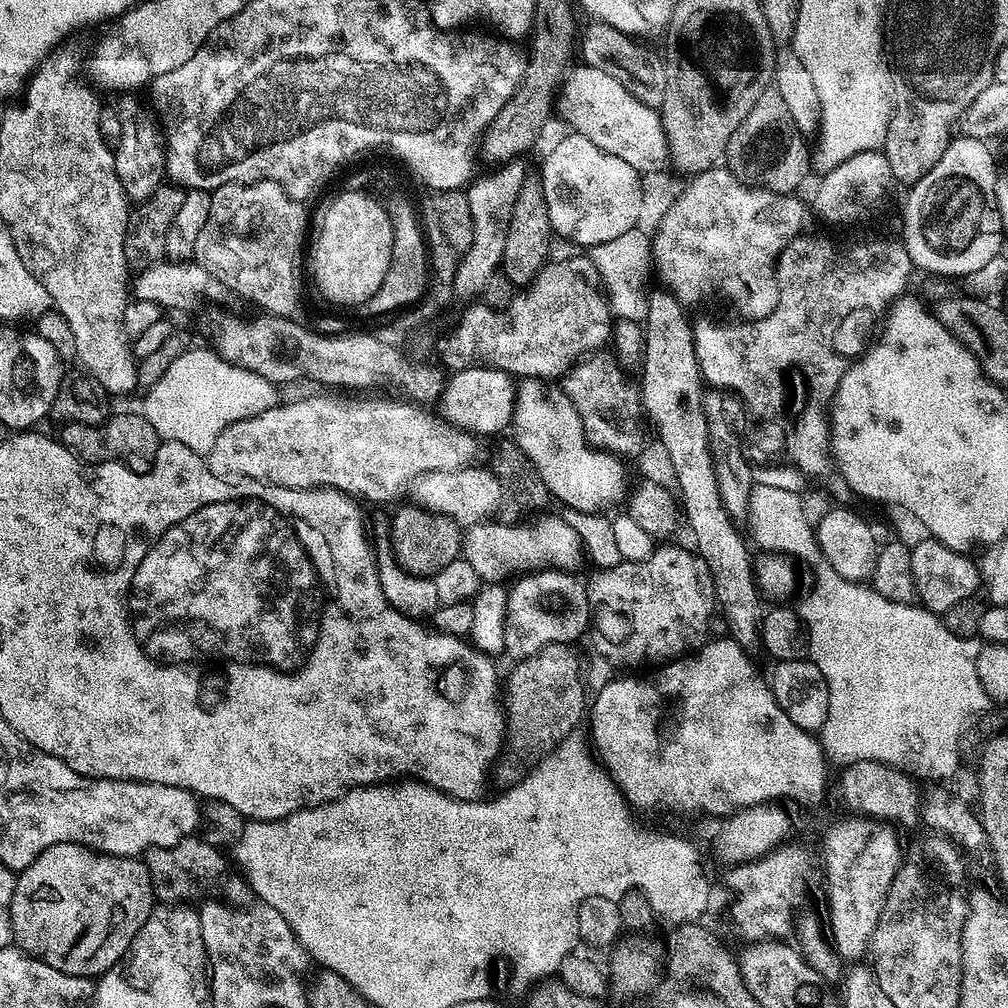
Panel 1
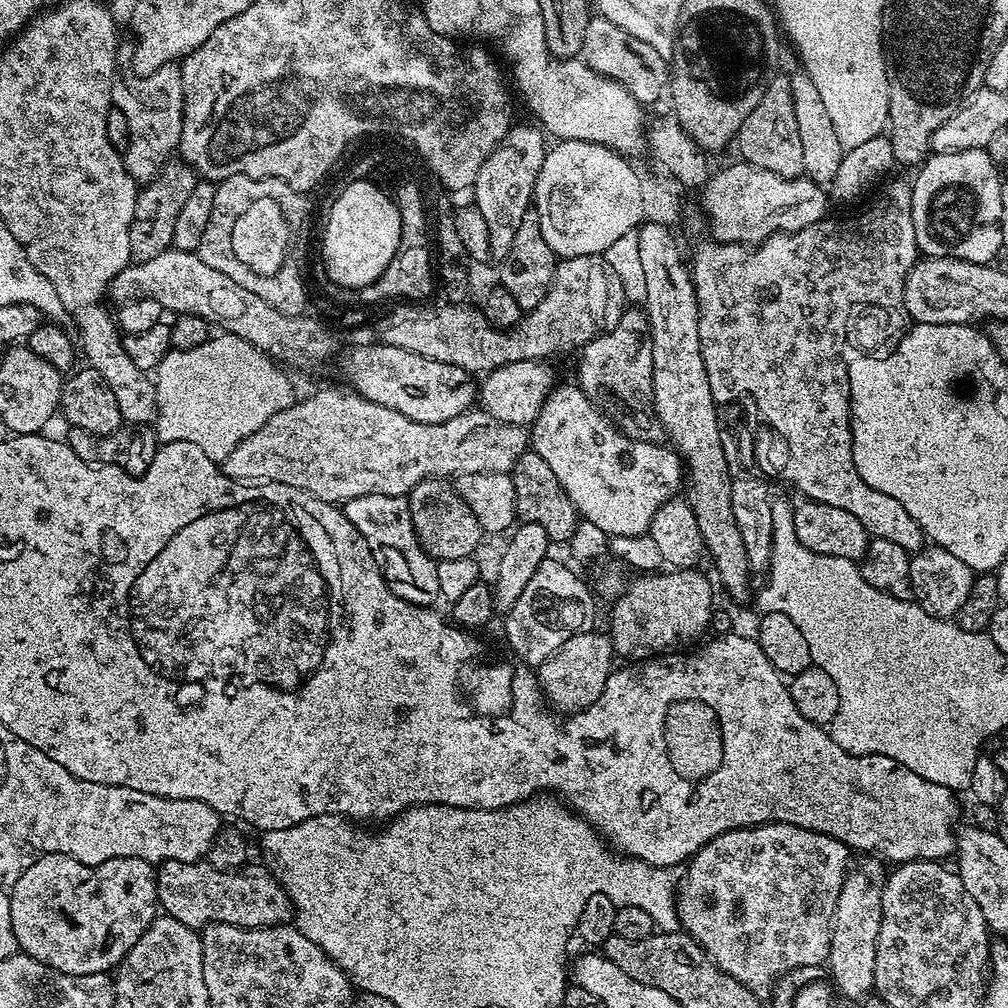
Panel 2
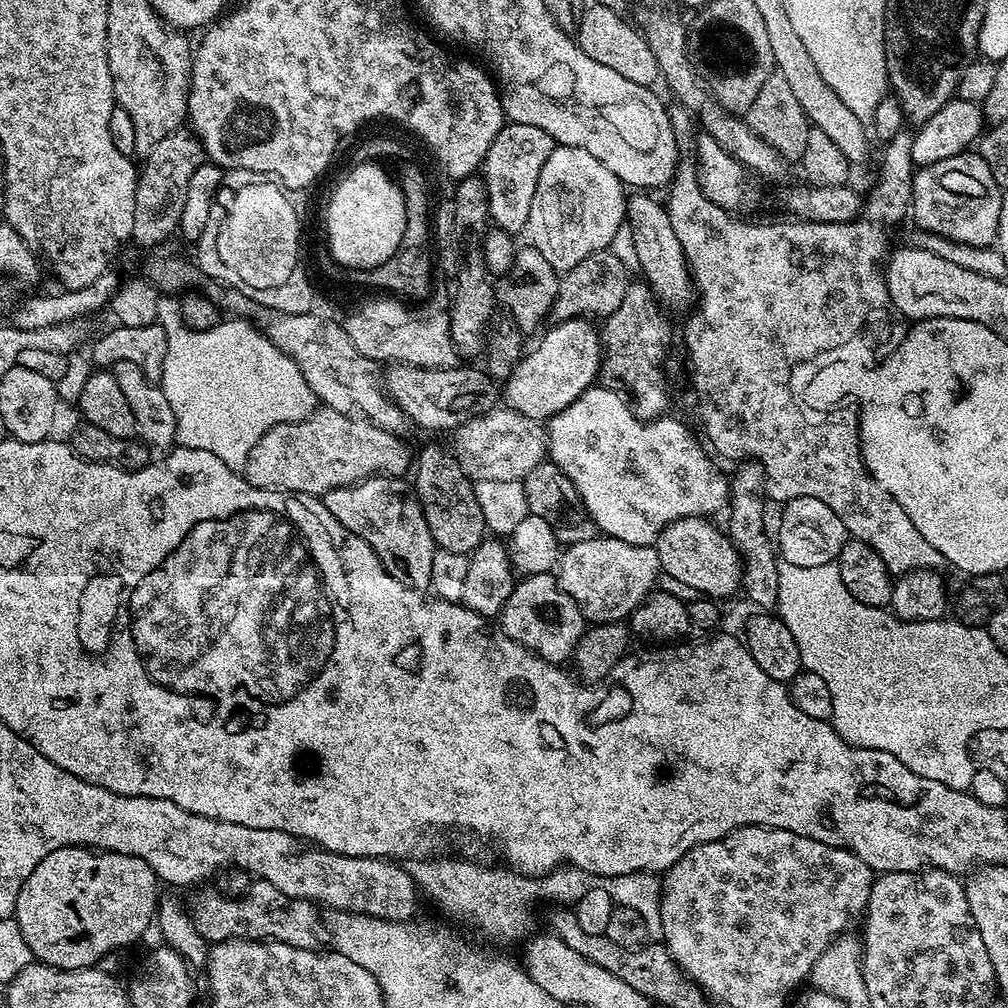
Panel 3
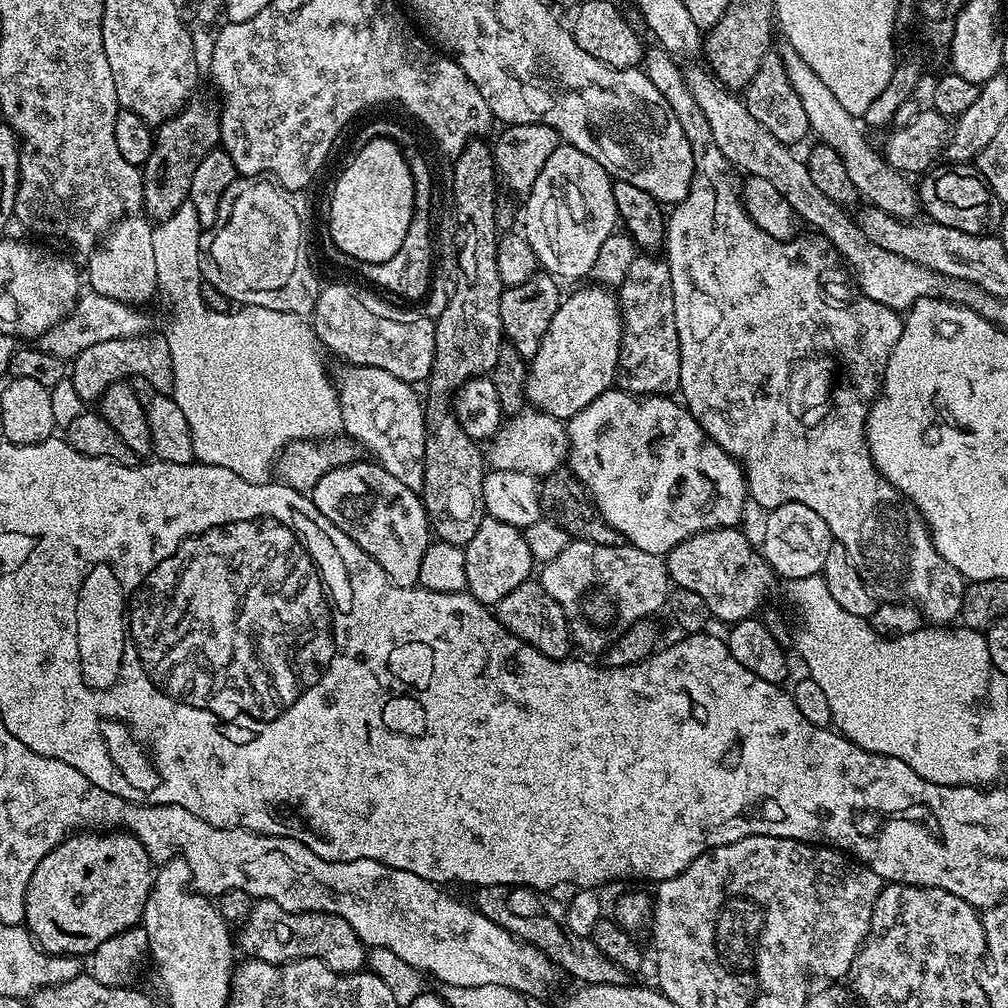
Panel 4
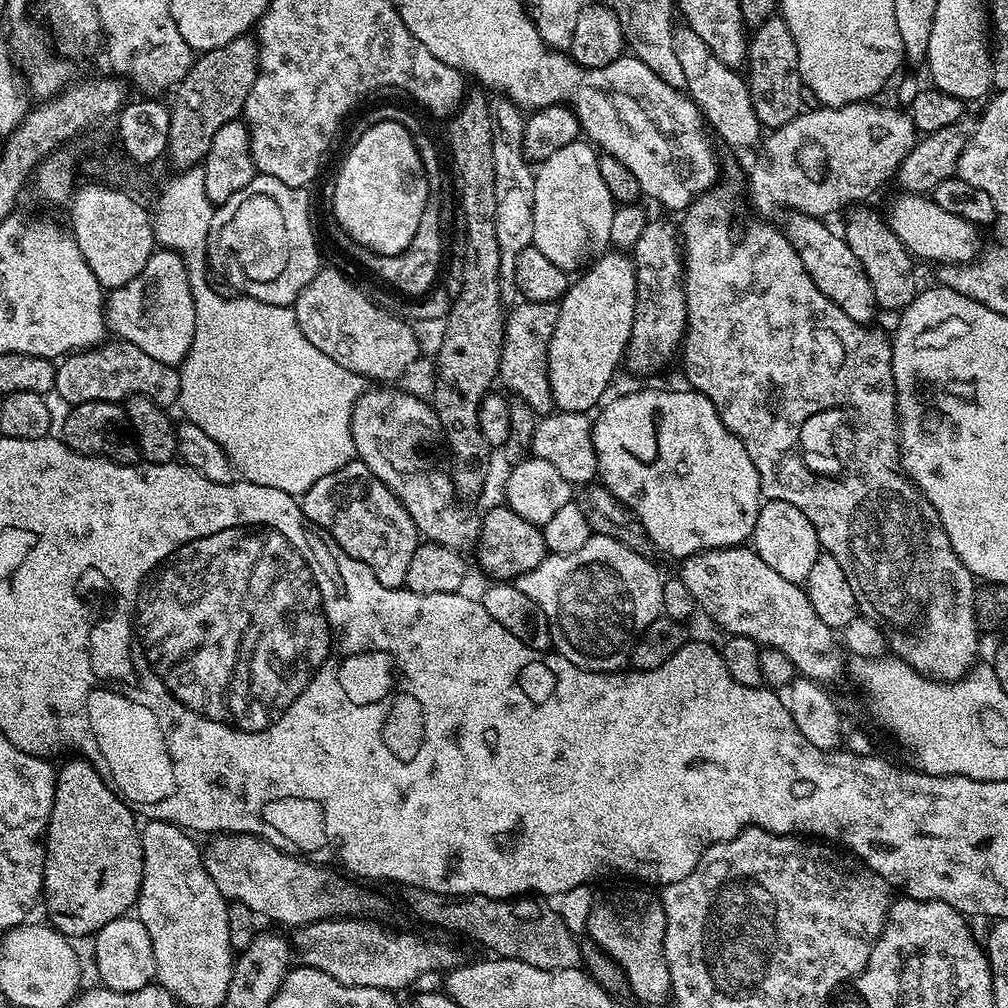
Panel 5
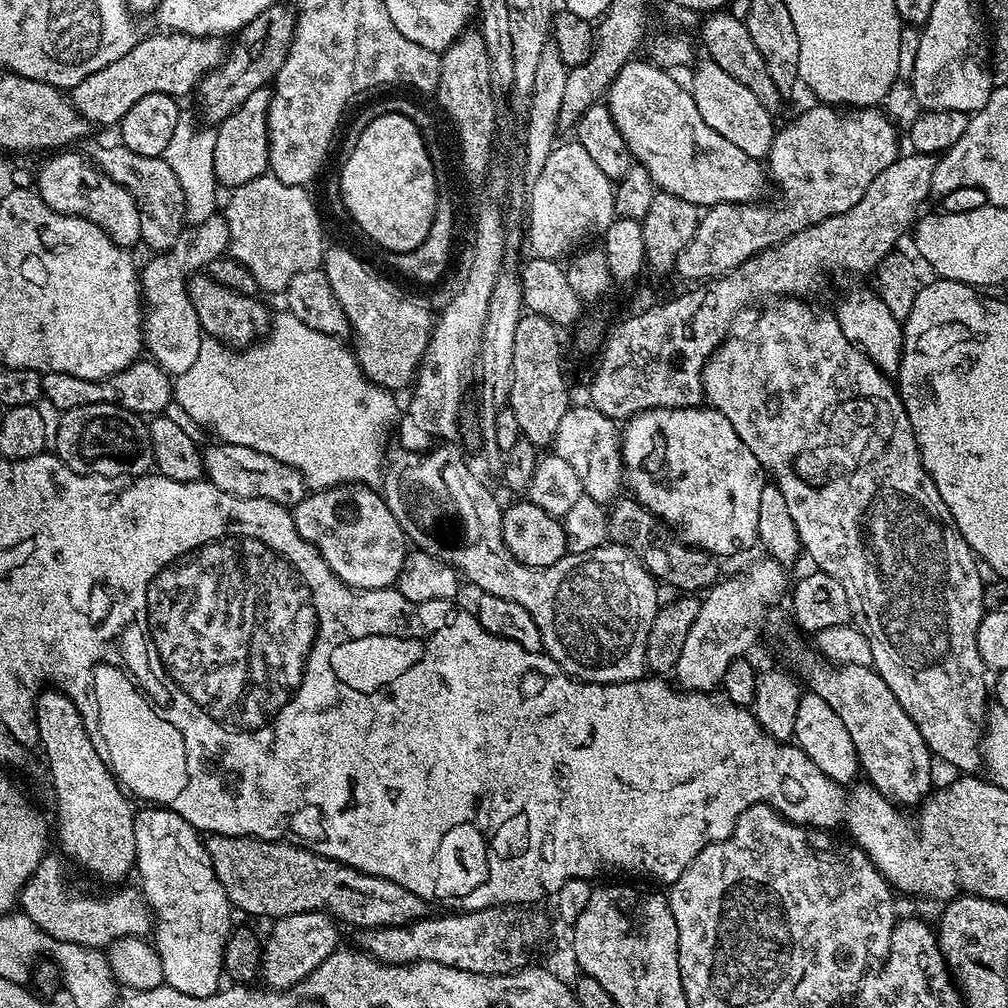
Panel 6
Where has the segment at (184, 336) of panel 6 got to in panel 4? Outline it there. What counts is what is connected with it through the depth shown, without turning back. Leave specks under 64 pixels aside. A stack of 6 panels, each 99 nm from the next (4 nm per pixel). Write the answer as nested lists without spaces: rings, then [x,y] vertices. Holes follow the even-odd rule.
[[[91,290],[85,291],[77,299],[75,309],[39,337],[38,347],[43,352],[61,358],[74,358],[82,350],[86,350],[86,346],[95,346],[98,342],[110,342],[114,338],[126,336],[143,336],[149,328],[147,318],[140,312],[143,311],[133,310],[114,298],[106,298]]]

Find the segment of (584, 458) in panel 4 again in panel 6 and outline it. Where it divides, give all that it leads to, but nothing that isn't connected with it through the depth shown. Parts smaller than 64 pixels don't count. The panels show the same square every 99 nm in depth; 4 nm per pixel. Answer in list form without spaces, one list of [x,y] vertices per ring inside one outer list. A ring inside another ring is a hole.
[[[697,406],[695,408],[651,408],[645,412],[640,412],[637,416],[628,417],[622,428],[620,438],[620,453],[624,463],[624,478],[626,488],[635,500],[646,510],[650,510],[659,520],[671,526],[678,533],[685,544],[691,544],[701,548],[706,553],[711,553],[716,558],[722,556],[736,556],[739,552],[744,552],[747,548],[757,547],[760,539],[758,532],[758,506],[761,505],[762,488],[766,483],[766,473],[760,467],[758,458],[750,454],[750,446],[738,438],[734,426],[730,426],[730,421],[726,414],[722,414],[716,408],[711,406]]]

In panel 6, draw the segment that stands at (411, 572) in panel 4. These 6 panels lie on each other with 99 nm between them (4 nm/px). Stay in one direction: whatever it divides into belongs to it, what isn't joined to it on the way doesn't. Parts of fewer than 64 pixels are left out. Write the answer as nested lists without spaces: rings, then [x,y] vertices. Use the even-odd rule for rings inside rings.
[[[340,486],[305,495],[291,509],[294,526],[306,543],[320,551],[330,570],[348,587],[391,588],[409,554],[410,541],[375,487],[364,486],[359,491],[356,508],[348,493],[351,491]]]

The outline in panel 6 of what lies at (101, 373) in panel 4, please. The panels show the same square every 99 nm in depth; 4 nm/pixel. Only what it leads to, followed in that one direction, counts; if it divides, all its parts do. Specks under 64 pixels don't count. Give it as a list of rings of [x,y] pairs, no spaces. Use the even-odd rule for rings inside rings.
[[[151,358],[135,360],[133,364],[126,366],[126,370],[107,376],[104,380],[87,380],[74,378],[74,374],[45,372],[41,375],[40,381],[43,399],[48,399],[60,412],[91,404],[113,404],[131,412],[139,412],[145,418],[151,418],[163,413],[174,400],[173,377]]]

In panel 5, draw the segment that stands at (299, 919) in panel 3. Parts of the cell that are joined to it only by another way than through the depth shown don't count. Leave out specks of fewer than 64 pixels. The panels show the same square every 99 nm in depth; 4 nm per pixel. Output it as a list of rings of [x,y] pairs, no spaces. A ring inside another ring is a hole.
[[[329,918],[326,920],[316,920],[313,924],[301,924],[299,928],[291,933],[290,943],[294,949],[295,955],[298,957],[299,963],[305,968],[317,968],[326,974],[330,974],[330,978],[334,978],[338,982],[342,982],[342,986],[370,986],[371,988],[381,988],[393,994],[399,993],[399,988],[408,988],[415,982],[419,976],[424,976],[427,972],[447,973],[449,970],[457,967],[461,963],[462,957],[456,948],[451,948],[444,940],[431,940],[430,937],[415,936],[412,932],[391,932],[388,928],[383,928],[380,924],[375,924],[372,918]]]

